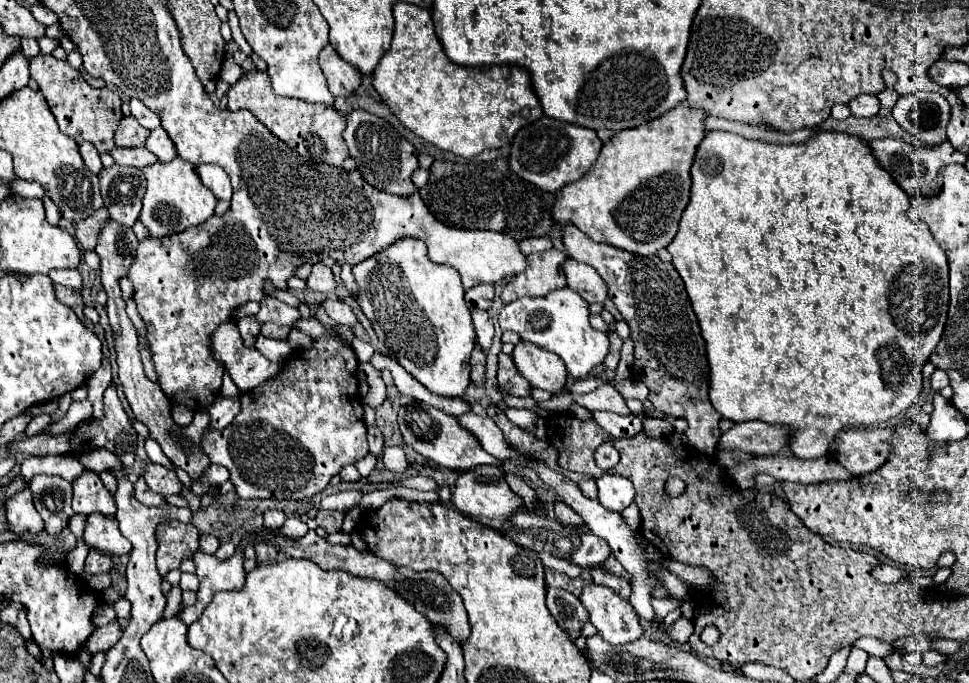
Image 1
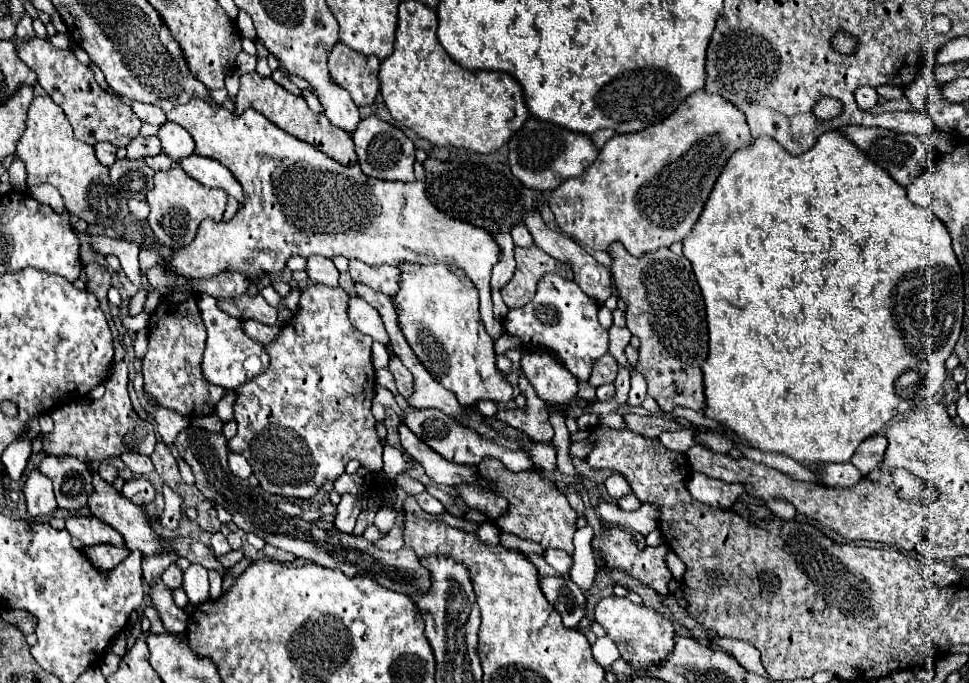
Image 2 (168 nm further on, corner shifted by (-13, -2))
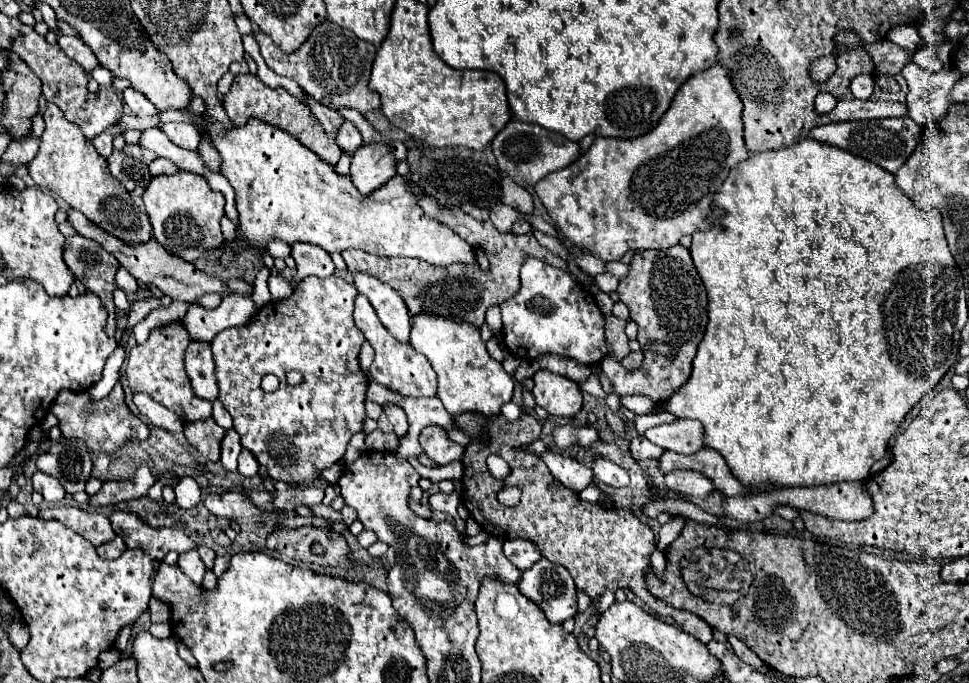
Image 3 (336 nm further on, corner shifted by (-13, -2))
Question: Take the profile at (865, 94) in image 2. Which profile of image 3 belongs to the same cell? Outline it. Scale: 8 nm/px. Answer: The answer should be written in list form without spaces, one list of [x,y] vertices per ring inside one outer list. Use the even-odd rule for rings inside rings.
[[[859,74],[859,76],[855,76],[855,78],[851,80],[851,84],[849,84],[849,90],[851,90],[851,94],[853,94],[855,98],[867,100],[867,98],[871,96],[871,92],[873,92],[873,76],[869,76],[869,74]]]

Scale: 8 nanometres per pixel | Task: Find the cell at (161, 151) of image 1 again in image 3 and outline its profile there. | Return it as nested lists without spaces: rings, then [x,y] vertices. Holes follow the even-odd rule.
[[[169,122],[169,124],[163,124],[161,128],[163,128],[163,132],[167,134],[167,138],[169,138],[171,142],[175,142],[177,146],[181,146],[181,148],[195,150],[195,148],[199,146],[201,134],[199,134],[199,130],[197,130],[193,124]]]

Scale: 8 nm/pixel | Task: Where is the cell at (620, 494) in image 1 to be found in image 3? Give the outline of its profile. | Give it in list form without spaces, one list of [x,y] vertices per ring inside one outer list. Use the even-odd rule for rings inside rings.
[[[595,456],[593,458],[593,478],[597,482],[603,482],[603,484],[609,484],[609,486],[627,486],[629,484],[629,476],[623,468],[619,468],[617,464],[613,464],[611,460],[607,458],[601,458],[601,456]]]

